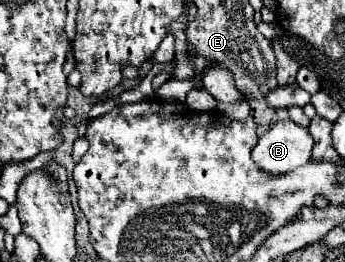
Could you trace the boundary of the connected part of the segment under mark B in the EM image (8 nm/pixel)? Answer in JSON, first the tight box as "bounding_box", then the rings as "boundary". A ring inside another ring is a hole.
{"bounding_box":[252,120,312,176],"boundary":[[[292,120],[276,122],[252,150],[254,162],[274,176],[292,172],[312,156],[312,134]]]}

